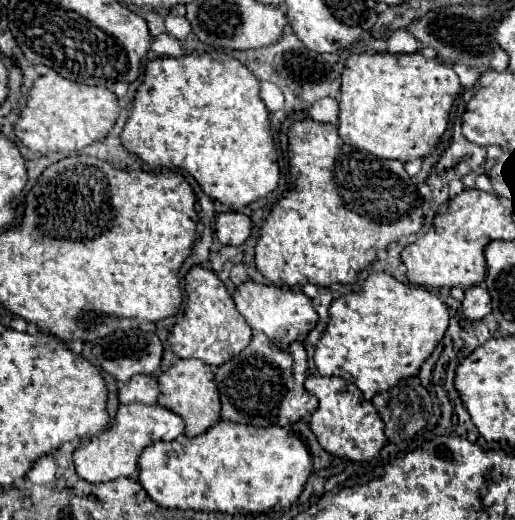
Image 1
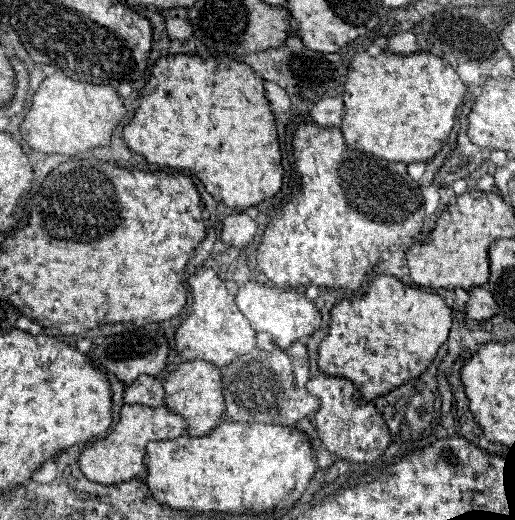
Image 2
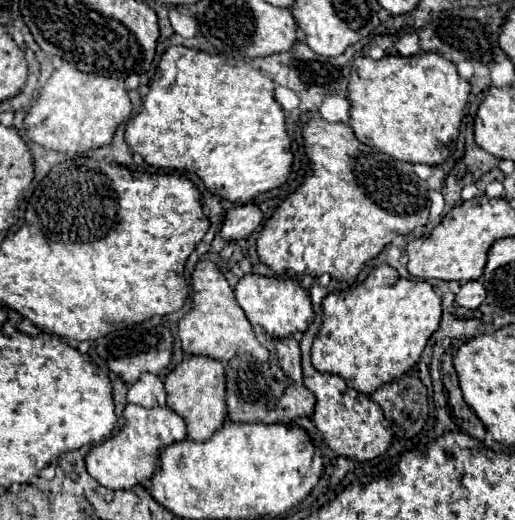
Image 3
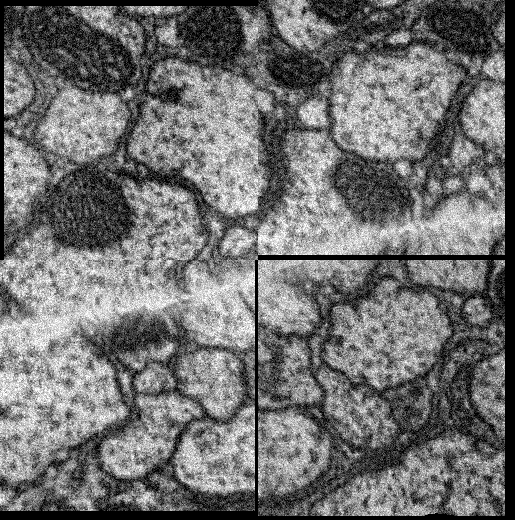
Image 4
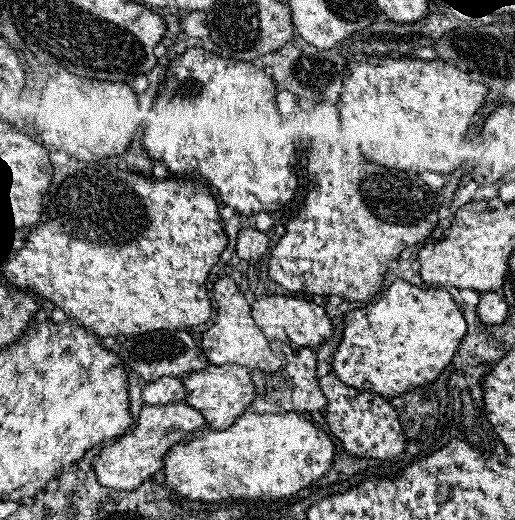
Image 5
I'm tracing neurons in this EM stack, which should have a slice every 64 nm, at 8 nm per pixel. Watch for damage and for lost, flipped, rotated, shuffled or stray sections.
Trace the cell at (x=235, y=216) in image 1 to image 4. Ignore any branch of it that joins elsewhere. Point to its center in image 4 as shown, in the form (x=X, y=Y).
(x=237, y=241)

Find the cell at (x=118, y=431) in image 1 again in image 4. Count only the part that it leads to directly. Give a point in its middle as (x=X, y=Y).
(x=143, y=446)

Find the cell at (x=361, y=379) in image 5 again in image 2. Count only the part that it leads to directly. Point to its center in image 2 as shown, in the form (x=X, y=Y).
(x=391, y=335)

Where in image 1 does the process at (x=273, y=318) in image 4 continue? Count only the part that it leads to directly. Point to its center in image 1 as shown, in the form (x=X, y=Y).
(x=284, y=315)

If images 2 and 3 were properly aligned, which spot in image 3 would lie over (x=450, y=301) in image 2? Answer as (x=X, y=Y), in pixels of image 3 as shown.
(x=440, y=290)

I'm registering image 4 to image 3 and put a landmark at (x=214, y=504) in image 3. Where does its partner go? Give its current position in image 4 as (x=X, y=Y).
(x=234, y=479)

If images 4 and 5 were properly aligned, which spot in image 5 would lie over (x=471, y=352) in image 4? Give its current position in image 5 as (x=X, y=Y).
(x=480, y=350)

